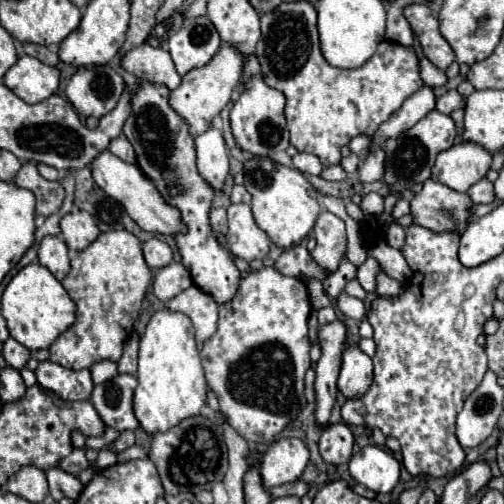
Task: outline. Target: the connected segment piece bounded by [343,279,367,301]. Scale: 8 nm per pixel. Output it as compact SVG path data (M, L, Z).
M351 279L347 285L345 285L345 289L343 289L347 295L351 295L351 297L357 297L357 299L361 299L361 301L365 301L365 297L367 297L367 293L365 293L365 289L359 285L359 281L357 279Z

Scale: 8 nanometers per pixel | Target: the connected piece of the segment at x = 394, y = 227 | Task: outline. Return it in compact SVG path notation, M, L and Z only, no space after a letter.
M393 221L387 231L386 242L401 251L405 243L405 229Z

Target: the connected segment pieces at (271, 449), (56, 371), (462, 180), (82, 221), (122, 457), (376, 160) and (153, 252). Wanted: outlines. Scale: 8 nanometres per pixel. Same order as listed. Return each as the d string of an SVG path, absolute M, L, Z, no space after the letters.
M297 437L277 439L267 447L261 459L261 479L265 489L293 483L309 463L309 449Z
M41 361L35 377L39 385L55 393L63 401L89 401L93 391L93 381L89 369L73 371L65 369L53 361Z
M459 143L437 155L431 179L453 191L467 193L471 185L481 181L491 167L491 153L475 143Z
M75 209L61 219L61 233L71 251L81 251L91 245L101 231L91 219L91 215L87 215L87 211Z
M131 446L117 455L117 461L124 463L130 460L145 458L147 454L140 446Z
M375 147L373 151L369 151L367 157L357 167L359 181L363 183L379 181L383 177L383 159L385 159L385 151L381 147Z
M151 237L149 241L143 243L143 255L145 255L145 261L151 269L161 269L173 261L171 247L157 237Z

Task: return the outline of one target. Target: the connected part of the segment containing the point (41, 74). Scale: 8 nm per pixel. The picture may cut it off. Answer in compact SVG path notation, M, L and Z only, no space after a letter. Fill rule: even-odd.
M23 55L5 73L3 83L25 103L41 103L59 87L59 69Z

